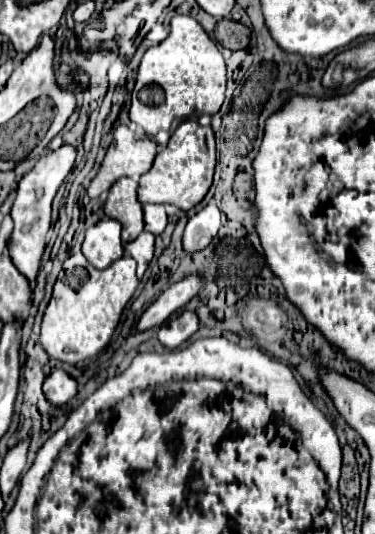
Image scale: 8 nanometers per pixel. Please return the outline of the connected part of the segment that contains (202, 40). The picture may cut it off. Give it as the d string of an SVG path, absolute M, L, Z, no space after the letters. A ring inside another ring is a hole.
M173 16L171 20L171 34L157 46L151 46L139 66L137 82L133 88L133 100L131 100L131 122L145 128L149 136L155 136L159 130L169 130L175 118L189 118L193 114L217 114L223 98L225 98L225 60L217 48L217 44L207 36L207 32L201 28L201 24L191 16Z

